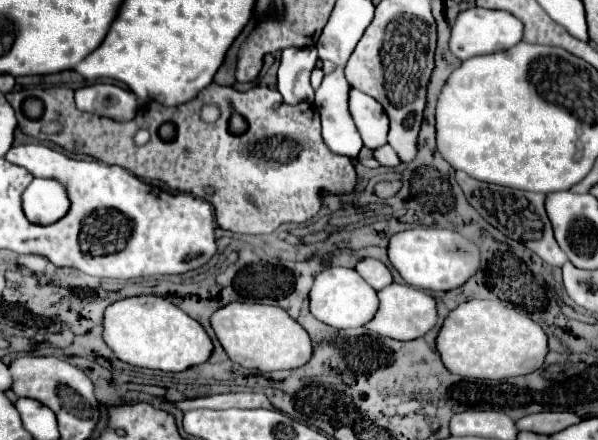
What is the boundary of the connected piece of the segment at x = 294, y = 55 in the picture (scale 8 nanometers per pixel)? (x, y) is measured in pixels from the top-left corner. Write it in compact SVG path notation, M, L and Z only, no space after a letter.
M287 48L281 52L277 90L287 104L313 102L313 88L309 84L311 70L317 64L317 50L311 48Z

